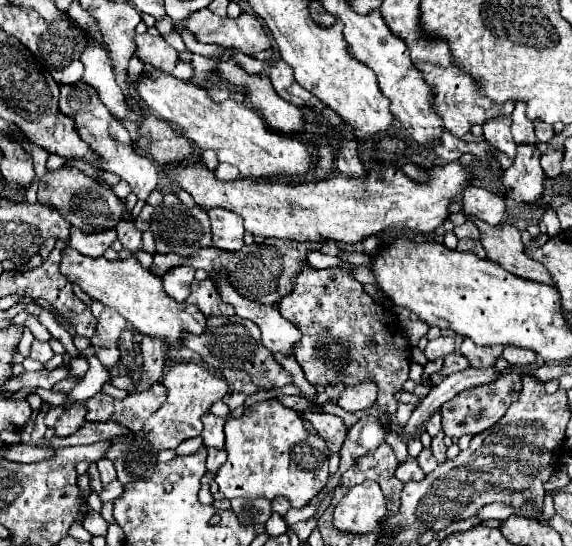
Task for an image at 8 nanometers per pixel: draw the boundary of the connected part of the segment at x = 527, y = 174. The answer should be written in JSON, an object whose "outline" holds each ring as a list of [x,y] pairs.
{"outline":[[[518,144],[518,154],[508,170],[502,174],[502,182],[508,196],[520,202],[534,202],[544,192],[544,170],[540,166],[542,152],[536,144]]]}

